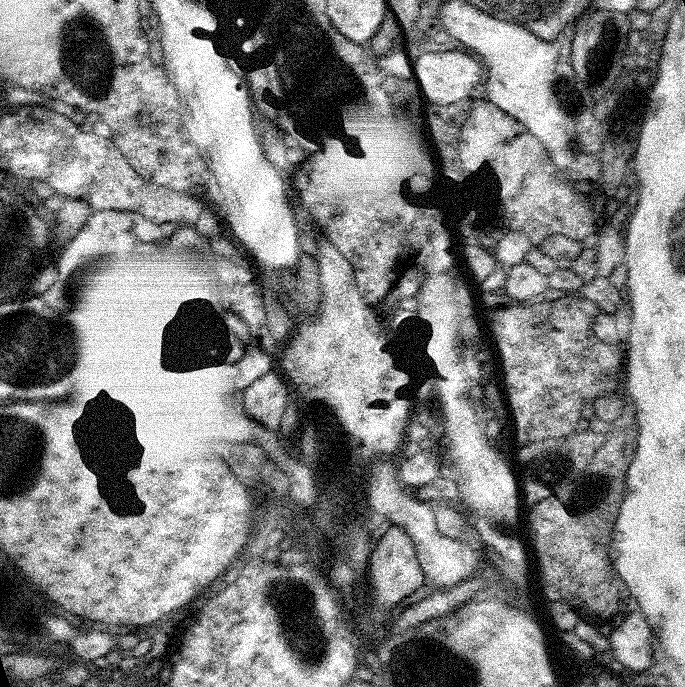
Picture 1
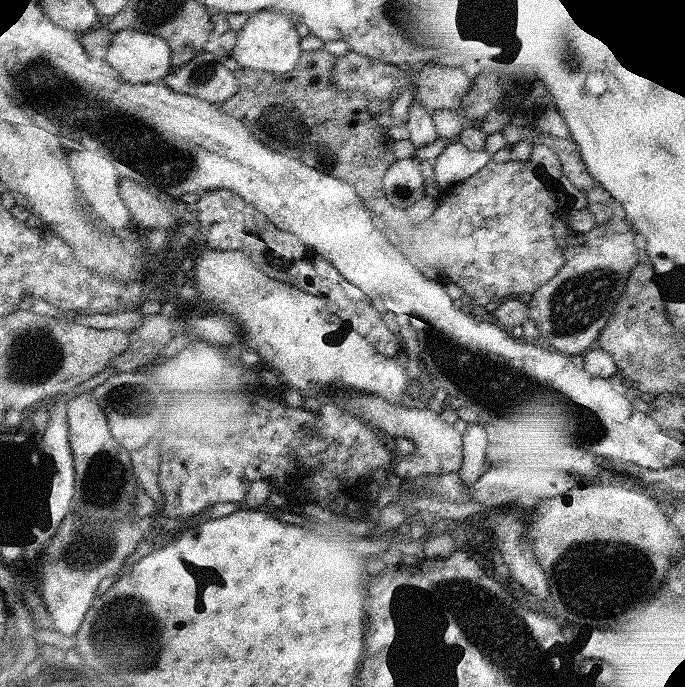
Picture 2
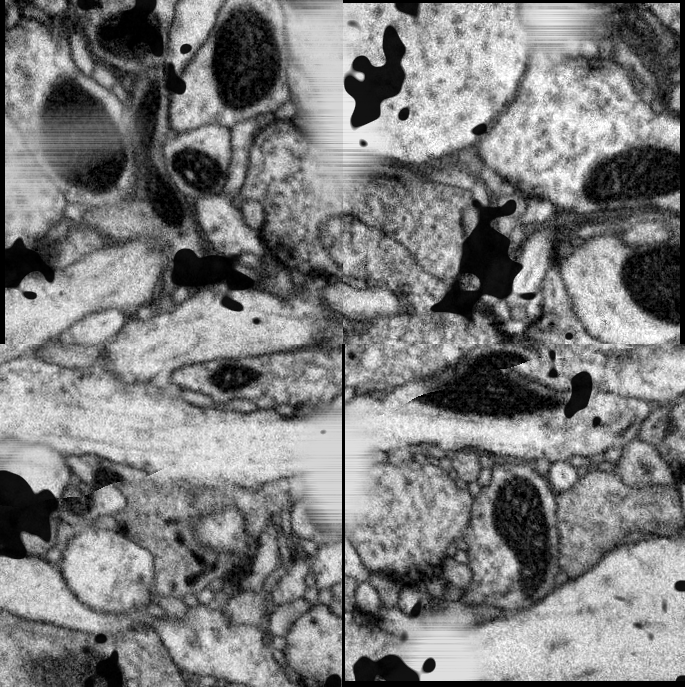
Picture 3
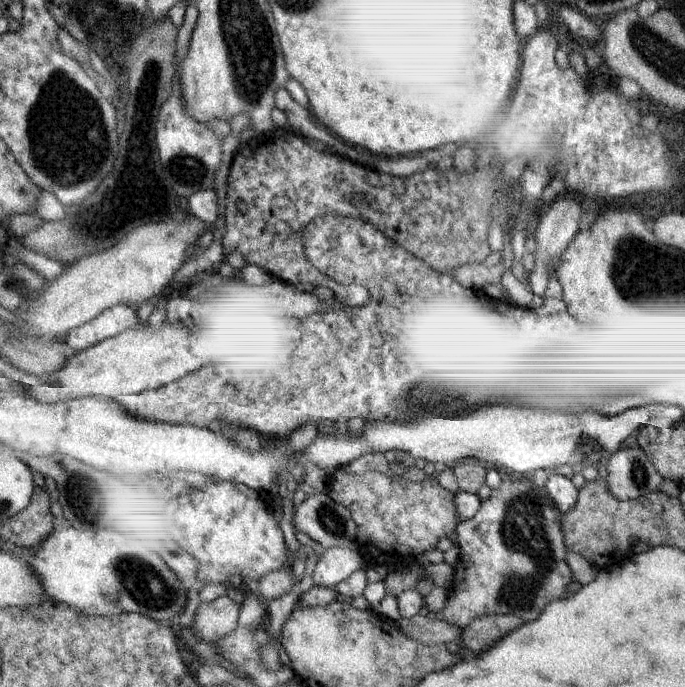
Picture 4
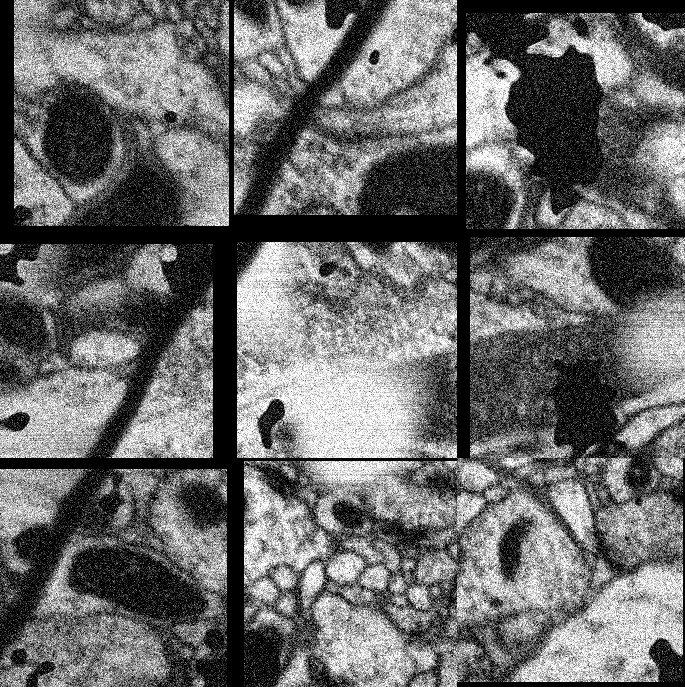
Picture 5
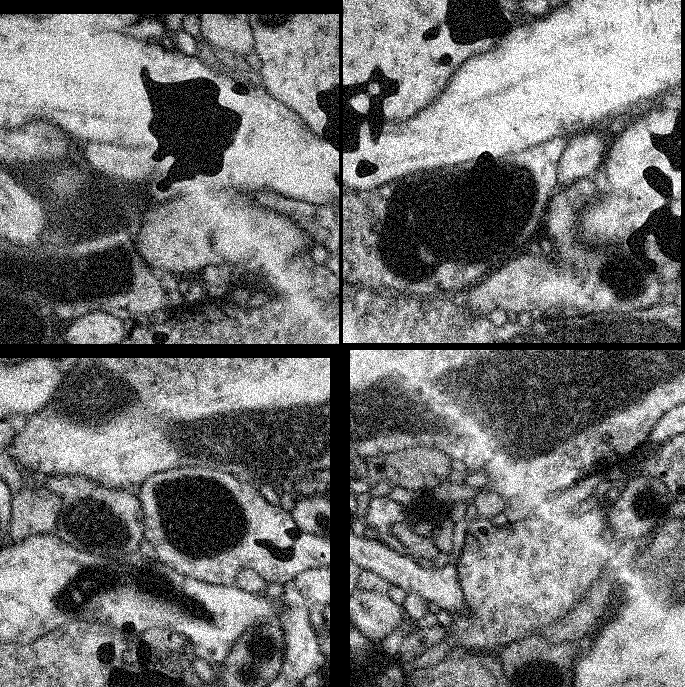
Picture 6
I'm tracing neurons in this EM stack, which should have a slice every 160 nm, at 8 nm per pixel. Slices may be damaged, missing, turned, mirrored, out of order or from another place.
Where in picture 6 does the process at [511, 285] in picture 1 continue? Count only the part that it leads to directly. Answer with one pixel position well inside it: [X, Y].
[318, 585]

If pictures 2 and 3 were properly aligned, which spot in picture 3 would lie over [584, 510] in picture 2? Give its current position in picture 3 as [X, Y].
[632, 331]

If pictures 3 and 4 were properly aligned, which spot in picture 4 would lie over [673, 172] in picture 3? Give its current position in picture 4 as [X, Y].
[677, 174]

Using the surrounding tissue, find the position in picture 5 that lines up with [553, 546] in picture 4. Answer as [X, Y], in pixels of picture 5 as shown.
[560, 538]

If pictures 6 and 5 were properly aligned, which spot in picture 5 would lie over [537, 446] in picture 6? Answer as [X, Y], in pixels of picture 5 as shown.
[526, 434]

